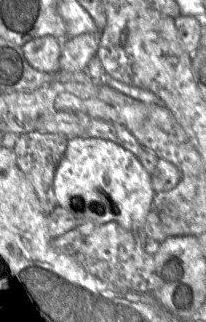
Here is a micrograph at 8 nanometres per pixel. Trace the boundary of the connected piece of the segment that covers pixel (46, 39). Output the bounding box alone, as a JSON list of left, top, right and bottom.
[22,35,63,73]

